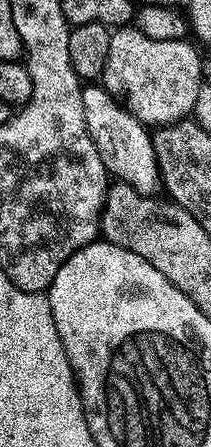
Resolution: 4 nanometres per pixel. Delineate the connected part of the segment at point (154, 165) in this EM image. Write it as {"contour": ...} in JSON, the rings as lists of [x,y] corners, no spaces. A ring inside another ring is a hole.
{"contour":[[[88,85],[82,90],[82,113],[86,113],[86,129],[106,165],[109,176],[113,180],[130,185],[143,195],[156,195],[161,190],[160,166],[156,160],[156,150],[152,144],[149,128],[140,122],[137,115],[133,115],[117,96],[113,95],[103,85]]]}

